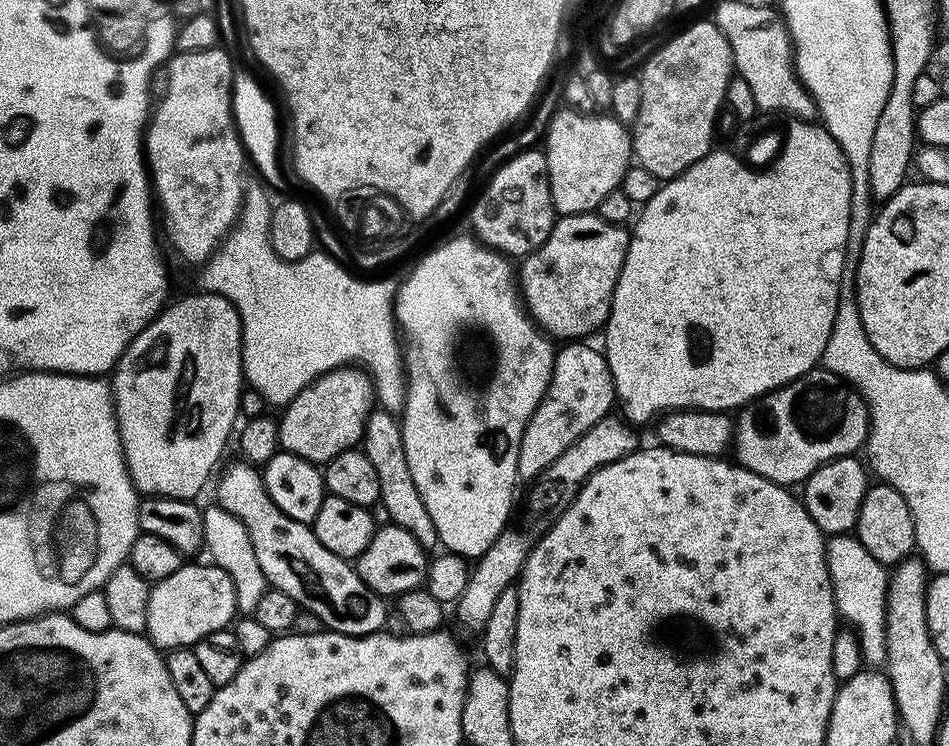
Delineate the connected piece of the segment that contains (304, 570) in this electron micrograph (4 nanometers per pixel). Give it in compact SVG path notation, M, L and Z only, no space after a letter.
M247 462L232 464L224 473L219 473L216 484L215 503L243 522L246 534L254 546L254 558L262 566L265 581L271 587L290 594L292 601L301 609L321 620L329 632L347 636L372 636L381 631L388 620L385 597L379 596L362 578L358 578L355 567L338 554L326 550L318 542L309 525L294 522L270 498L264 489L264 477Z

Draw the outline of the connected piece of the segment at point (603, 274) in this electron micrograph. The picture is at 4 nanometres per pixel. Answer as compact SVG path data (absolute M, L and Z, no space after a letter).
M583 212L573 216L560 216L553 223L550 238L546 238L546 242L542 242L538 250L523 257L524 269L520 268L518 272L519 291L527 313L549 337L561 336L561 341L576 342L581 338L588 338L591 332L599 333L608 323L612 295L626 262L629 239L627 227L607 224L599 214Z

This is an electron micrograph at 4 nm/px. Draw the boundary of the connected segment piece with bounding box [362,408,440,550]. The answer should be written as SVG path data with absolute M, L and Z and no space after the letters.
M381 408L373 409L368 417L362 441L362 451L374 470L378 470L378 490L380 491L379 507L384 508L387 519L393 524L402 526L402 530L410 530L414 538L425 550L432 550L440 544L438 530L434 530L434 522L426 511L426 502L422 502L422 494L418 494L418 486L414 486L414 478L410 475L410 465L406 463L406 447L402 442L402 430L397 417Z

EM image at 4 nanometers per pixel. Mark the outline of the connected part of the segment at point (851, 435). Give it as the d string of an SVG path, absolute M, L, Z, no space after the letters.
M817 366L806 375L767 392L739 409L734 420L734 460L740 467L775 484L800 486L826 462L859 453L859 448L861 451L867 445L869 427L868 408L859 392L851 384L838 379L834 373Z

